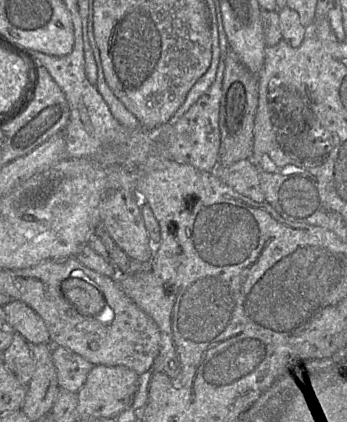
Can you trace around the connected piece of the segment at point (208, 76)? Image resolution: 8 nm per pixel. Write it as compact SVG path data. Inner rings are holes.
M216 18L212 19L212 52L211 65L207 72L194 84L185 101L172 116L171 121L177 121L190 107L209 89L215 80L217 68L221 59L221 47L219 41L219 25Z

